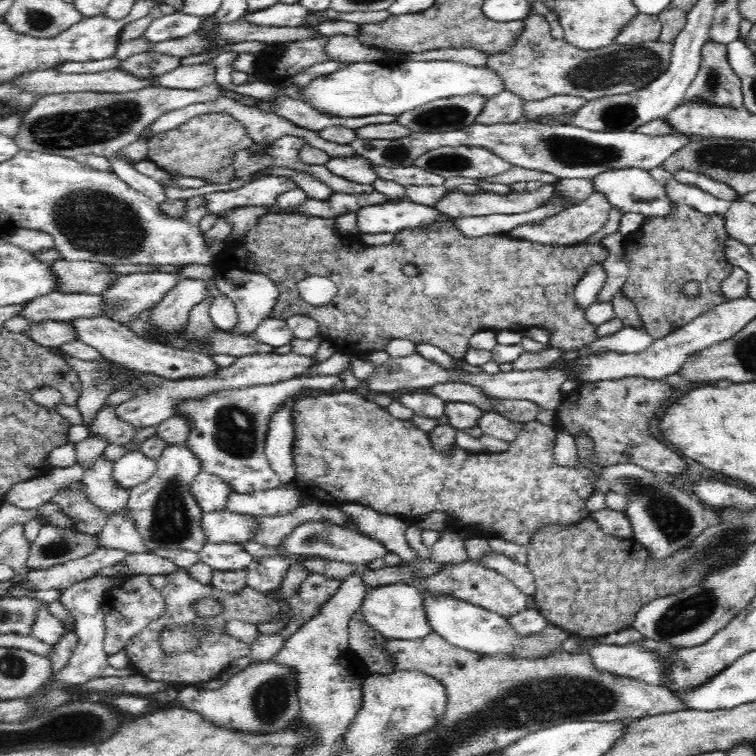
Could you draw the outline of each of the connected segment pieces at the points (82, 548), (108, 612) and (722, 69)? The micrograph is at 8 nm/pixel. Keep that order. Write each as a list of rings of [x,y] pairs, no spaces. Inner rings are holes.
[[[44,524],[40,534],[31,544],[27,568],[30,571],[47,569],[50,566],[88,556],[102,547],[97,542],[98,537],[98,534],[92,536],[82,532],[75,525],[70,528],[60,528]]]
[[[147,574],[126,578],[122,584],[112,588],[105,594],[101,612],[105,616],[105,640],[104,650],[108,655],[114,655],[132,639],[139,634],[154,620],[162,618],[166,612],[166,601],[164,596],[150,584]]]
[[[709,38],[702,47],[702,62],[692,84],[686,90],[680,105],[691,100],[704,99],[706,103],[721,108],[742,110],[743,92],[740,77],[732,70],[728,62],[726,44],[712,42]]]

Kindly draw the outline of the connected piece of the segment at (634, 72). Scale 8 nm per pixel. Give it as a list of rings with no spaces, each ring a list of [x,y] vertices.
[[[530,14],[522,21],[524,30],[516,40],[516,44],[506,52],[489,55],[485,66],[500,75],[506,90],[520,96],[524,101],[542,100],[554,95],[572,95],[594,100],[603,96],[628,94],[648,86],[658,76],[662,76],[670,66],[674,41],[648,41],[629,45],[612,43],[596,50],[582,50],[572,46],[565,38],[554,38],[548,19],[540,14]]]

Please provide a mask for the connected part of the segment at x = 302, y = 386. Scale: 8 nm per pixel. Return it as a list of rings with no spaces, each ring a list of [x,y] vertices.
[[[338,374],[294,377],[276,384],[222,390],[206,394],[199,399],[188,399],[182,401],[174,413],[185,416],[191,422],[185,445],[200,460],[201,472],[219,476],[231,486],[233,492],[270,490],[278,488],[281,484],[280,477],[272,470],[265,455],[266,434],[270,430],[272,414],[288,400],[302,397],[302,392],[331,392],[342,384],[342,375]]]

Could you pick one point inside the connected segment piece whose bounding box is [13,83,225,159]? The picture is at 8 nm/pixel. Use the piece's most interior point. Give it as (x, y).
(67, 124)

